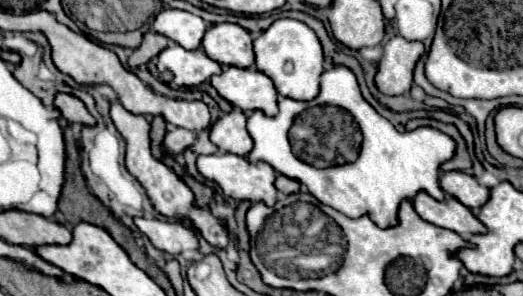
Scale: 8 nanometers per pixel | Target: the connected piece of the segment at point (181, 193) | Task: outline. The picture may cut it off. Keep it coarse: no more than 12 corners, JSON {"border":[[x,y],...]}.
{"border":[[112,103],[110,117],[126,139],[126,167],[166,217],[210,233],[216,219],[196,207],[190,187],[150,151],[150,123]]}

